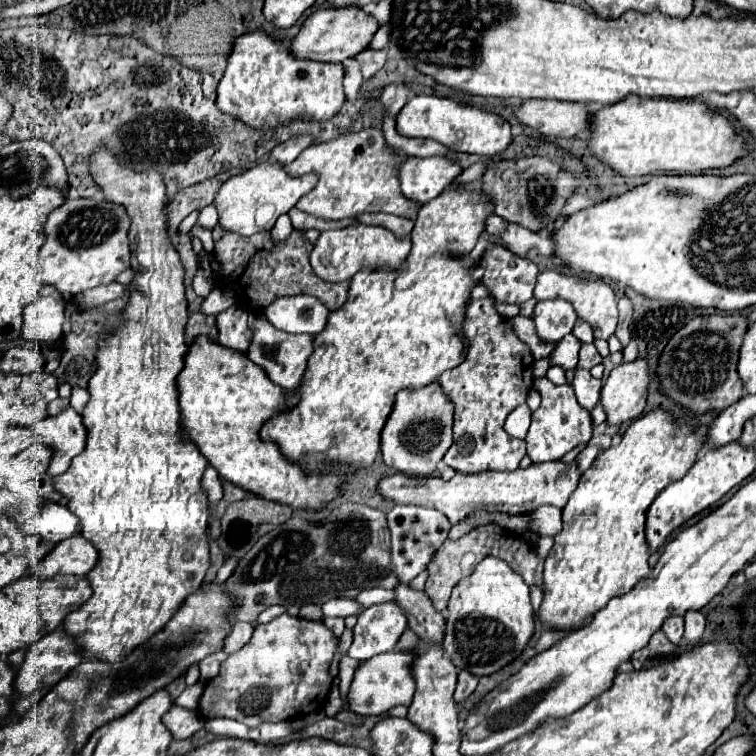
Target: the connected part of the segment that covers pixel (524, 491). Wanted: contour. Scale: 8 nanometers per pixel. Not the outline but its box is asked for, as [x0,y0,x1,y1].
[378,460,580,524]

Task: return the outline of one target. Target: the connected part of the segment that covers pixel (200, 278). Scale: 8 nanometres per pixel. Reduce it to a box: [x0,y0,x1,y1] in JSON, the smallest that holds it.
[192,266,212,298]

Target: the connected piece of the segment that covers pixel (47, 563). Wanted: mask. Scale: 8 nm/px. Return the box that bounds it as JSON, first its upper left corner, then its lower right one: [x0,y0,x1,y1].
[30,534,98,576]

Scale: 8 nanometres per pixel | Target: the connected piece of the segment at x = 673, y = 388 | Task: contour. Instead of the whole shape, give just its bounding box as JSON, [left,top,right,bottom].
[658,316,750,414]

